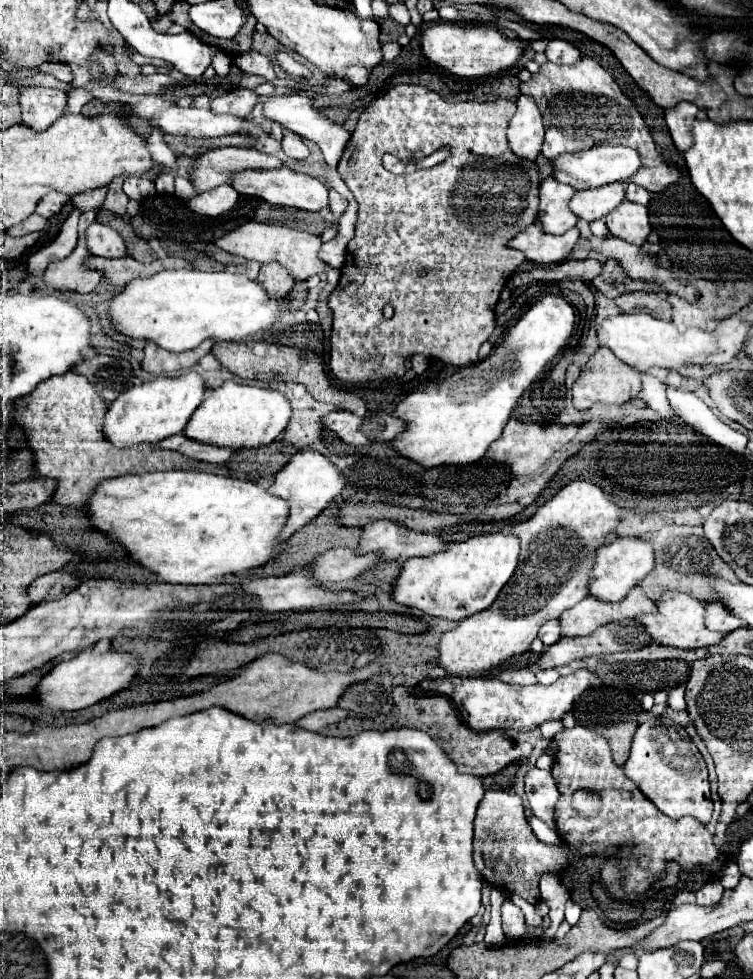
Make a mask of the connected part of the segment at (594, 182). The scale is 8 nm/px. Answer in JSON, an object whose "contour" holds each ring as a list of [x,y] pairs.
{"contour":[[[594,146],[588,150],[574,152],[574,154],[560,154],[558,158],[550,160],[550,166],[552,166],[554,180],[562,184],[570,184],[576,190],[586,190],[586,188],[596,188],[596,186],[630,178],[638,172],[642,164],[640,164],[638,152],[626,146]]]}

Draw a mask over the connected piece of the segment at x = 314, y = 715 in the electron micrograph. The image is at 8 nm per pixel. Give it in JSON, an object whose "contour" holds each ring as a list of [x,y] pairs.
{"contour":[[[328,708],[328,710],[318,710],[318,712],[310,712],[304,718],[300,718],[296,722],[298,728],[310,730],[310,732],[322,732],[326,726],[336,724],[340,720],[344,720],[348,714],[342,708]]]}

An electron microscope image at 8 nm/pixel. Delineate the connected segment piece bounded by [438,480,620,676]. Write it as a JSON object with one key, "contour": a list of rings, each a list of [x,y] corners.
{"contour":[[[572,480],[558,494],[554,494],[546,504],[542,504],[534,516],[526,522],[514,526],[514,534],[520,538],[520,562],[510,582],[502,588],[494,604],[462,622],[458,622],[456,630],[450,630],[442,636],[438,644],[438,664],[456,676],[478,676],[492,668],[498,668],[502,662],[510,658],[510,654],[522,654],[530,648],[532,640],[538,634],[538,628],[552,618],[560,618],[560,614],[572,606],[576,606],[582,598],[586,598],[586,574],[590,572],[590,564],[594,564],[594,550],[602,544],[604,536],[608,536],[614,526],[620,522],[620,508],[614,506],[604,492],[586,482]]]}

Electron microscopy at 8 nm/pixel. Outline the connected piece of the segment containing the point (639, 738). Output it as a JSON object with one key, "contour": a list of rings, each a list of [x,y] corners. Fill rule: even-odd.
{"contour":[[[652,718],[640,724],[632,738],[630,756],[622,768],[662,814],[670,818],[694,816],[702,824],[710,822],[712,798],[706,762],[682,726],[666,718]]]}

